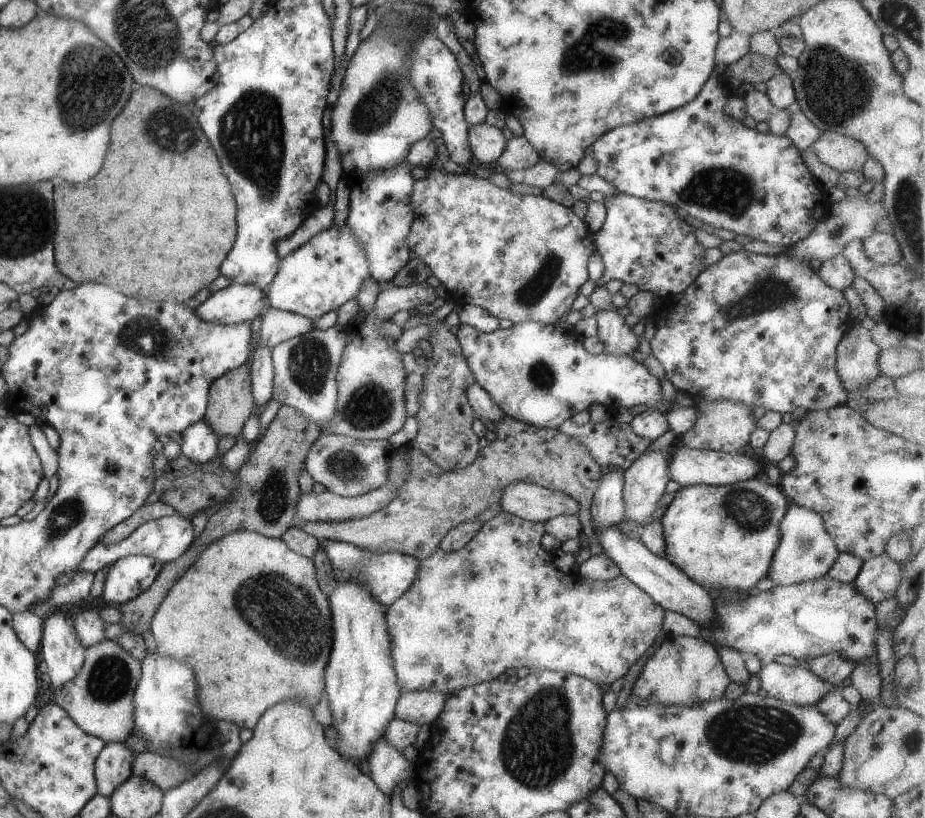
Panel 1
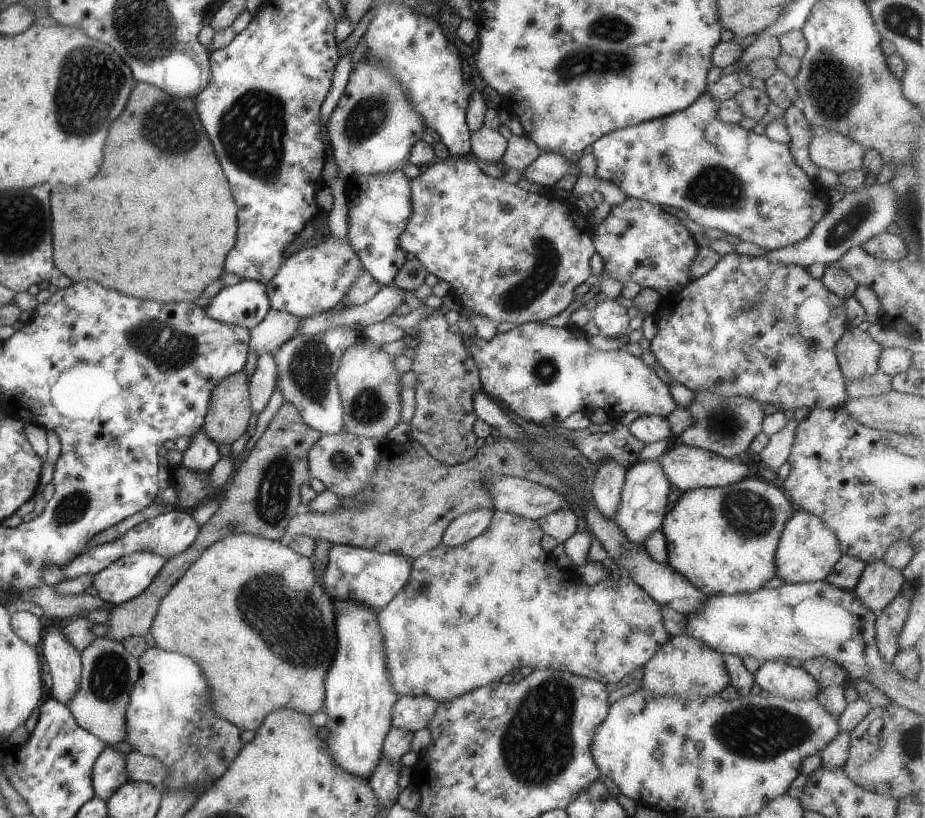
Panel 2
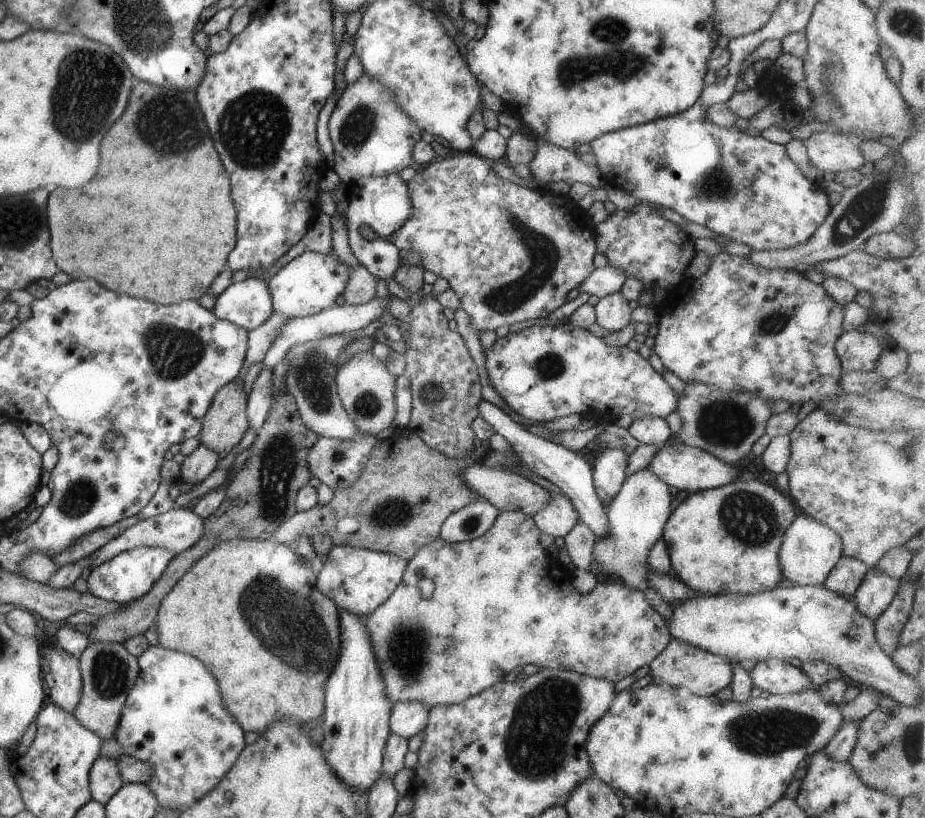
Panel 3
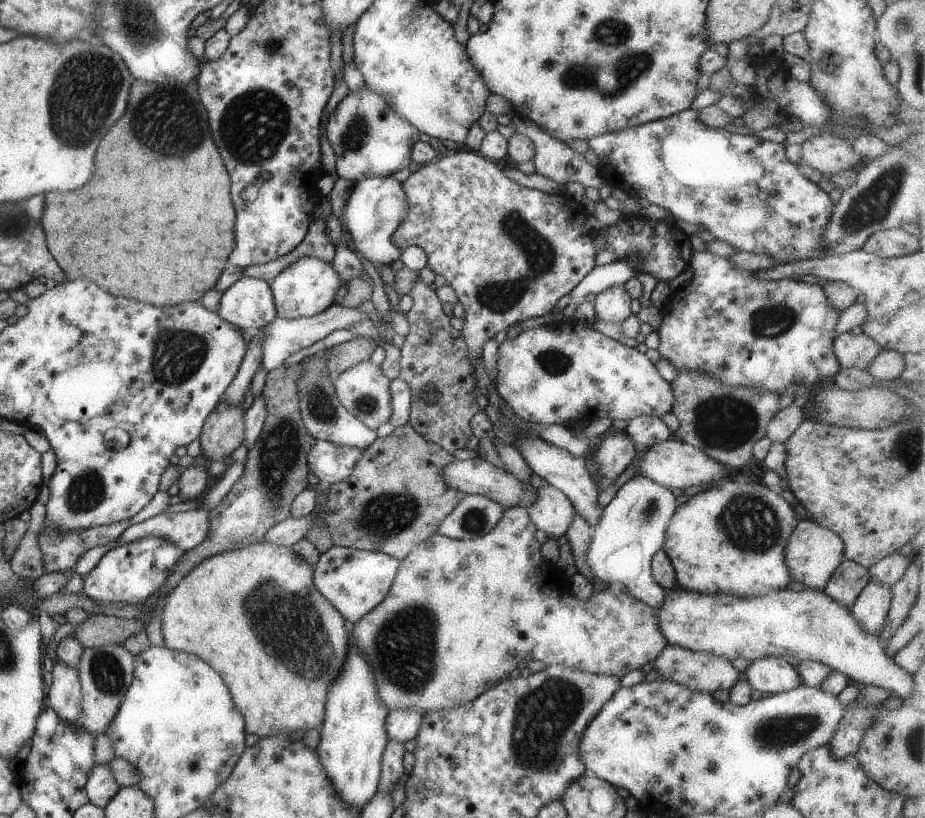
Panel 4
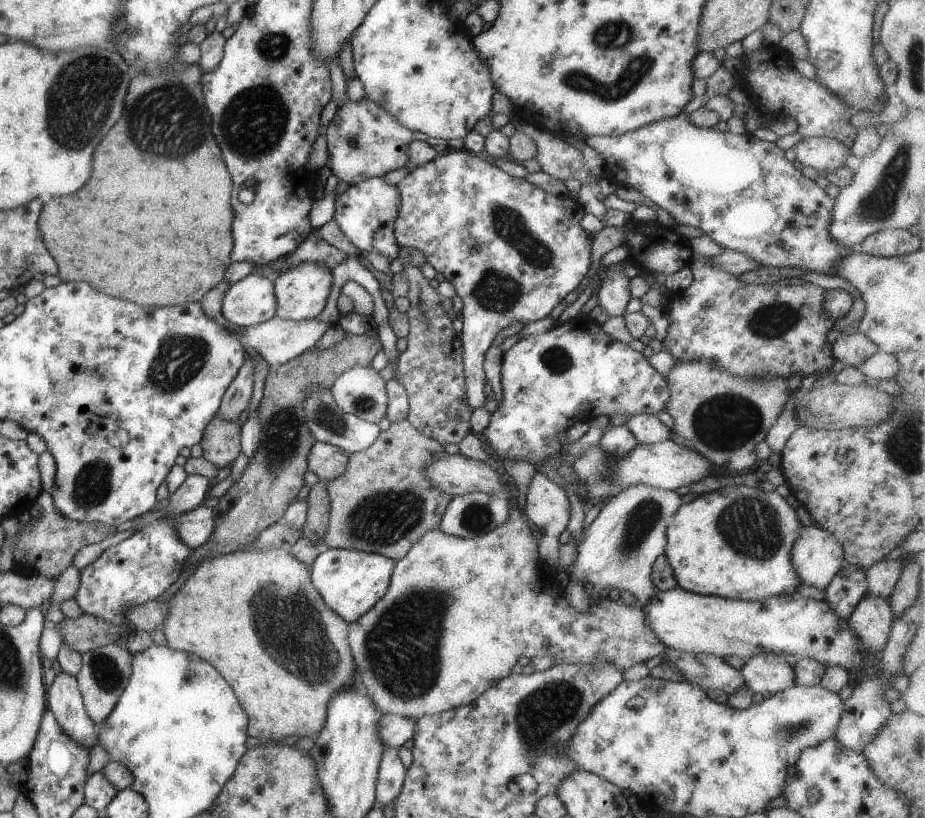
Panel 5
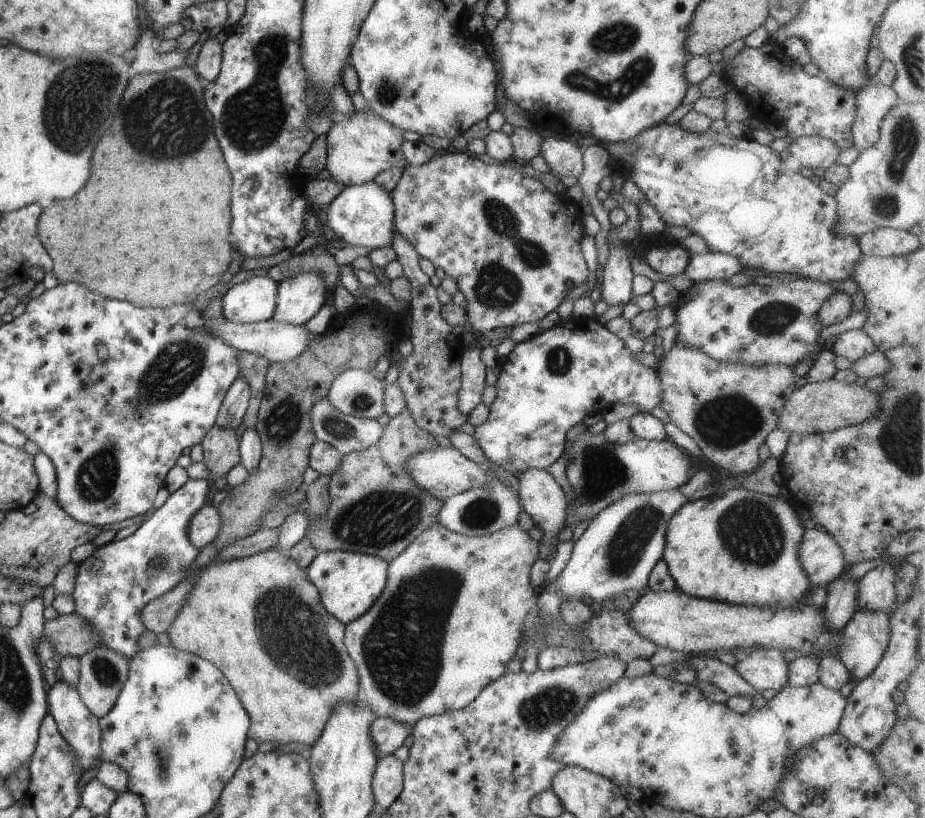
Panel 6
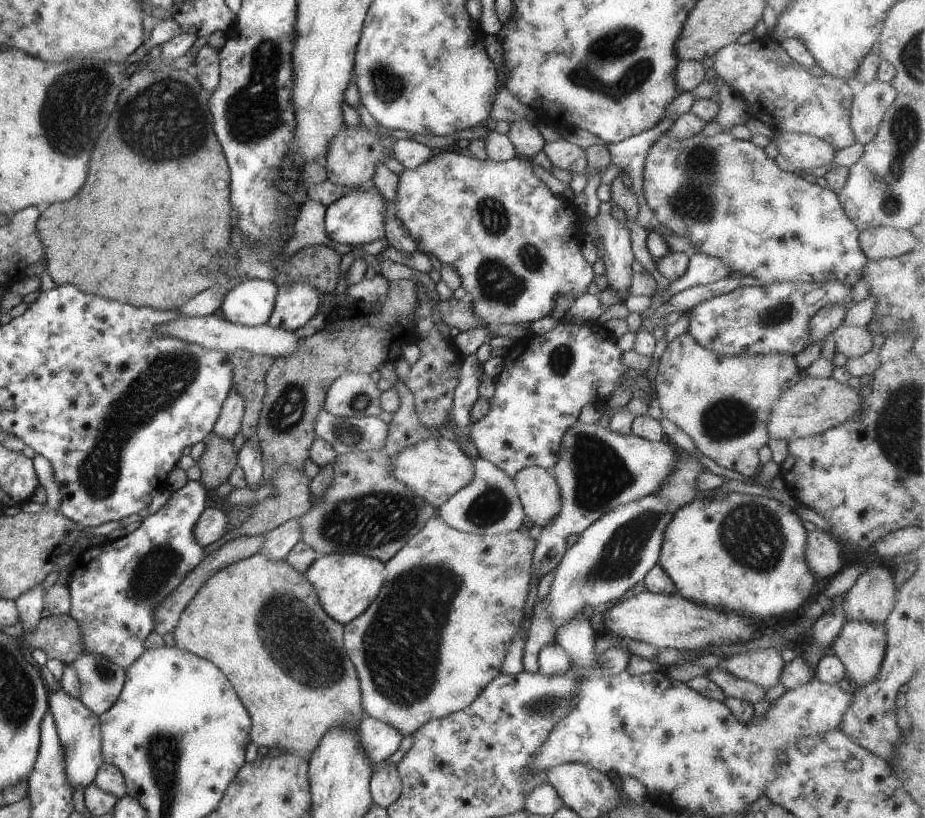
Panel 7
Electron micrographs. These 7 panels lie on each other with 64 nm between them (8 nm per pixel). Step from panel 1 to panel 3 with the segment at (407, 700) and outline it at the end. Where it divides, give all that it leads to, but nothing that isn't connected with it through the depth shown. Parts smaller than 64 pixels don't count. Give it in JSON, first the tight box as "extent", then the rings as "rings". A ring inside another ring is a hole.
{"extent":[388,700,429,740],"rings":[[[419,700],[395,702],[392,704],[388,718],[390,734],[403,736],[407,740],[410,736],[422,731],[427,722],[429,709],[427,704],[421,704]]]}

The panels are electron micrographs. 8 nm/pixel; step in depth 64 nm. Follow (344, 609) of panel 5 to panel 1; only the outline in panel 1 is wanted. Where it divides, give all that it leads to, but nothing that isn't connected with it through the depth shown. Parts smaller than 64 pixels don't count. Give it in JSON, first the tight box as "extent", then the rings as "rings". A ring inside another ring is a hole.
{"extent":[318,538,419,608],"rings":[[[329,538],[319,541],[318,548],[325,552],[329,558],[333,570],[333,574],[331,574],[333,582],[339,582],[339,584],[349,582],[349,580],[357,582],[359,586],[363,586],[369,592],[369,596],[375,602],[379,602],[384,608],[393,604],[413,584],[417,568],[419,568],[416,558],[403,553],[371,552],[347,542],[337,542],[337,540],[329,540]]]}

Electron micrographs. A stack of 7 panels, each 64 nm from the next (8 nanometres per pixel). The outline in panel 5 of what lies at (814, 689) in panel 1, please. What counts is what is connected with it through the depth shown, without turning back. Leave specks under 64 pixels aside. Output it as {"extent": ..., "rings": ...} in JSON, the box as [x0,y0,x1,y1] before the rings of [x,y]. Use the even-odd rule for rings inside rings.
{"extent":[739,652,795,693],"rings":[[[759,652],[744,661],[739,672],[752,693],[781,692],[795,685],[795,676],[784,654]]]}

